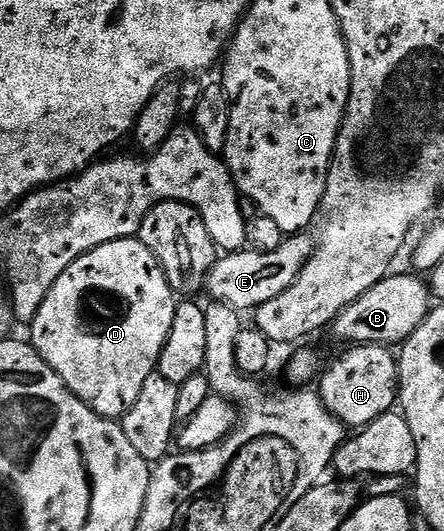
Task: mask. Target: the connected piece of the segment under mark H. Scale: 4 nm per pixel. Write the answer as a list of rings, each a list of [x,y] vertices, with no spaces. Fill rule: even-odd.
[[[361,343],[348,346],[346,350],[328,371],[326,368],[322,372],[317,390],[325,409],[340,419],[344,428],[362,429],[396,406],[399,360],[390,346],[381,343]]]

